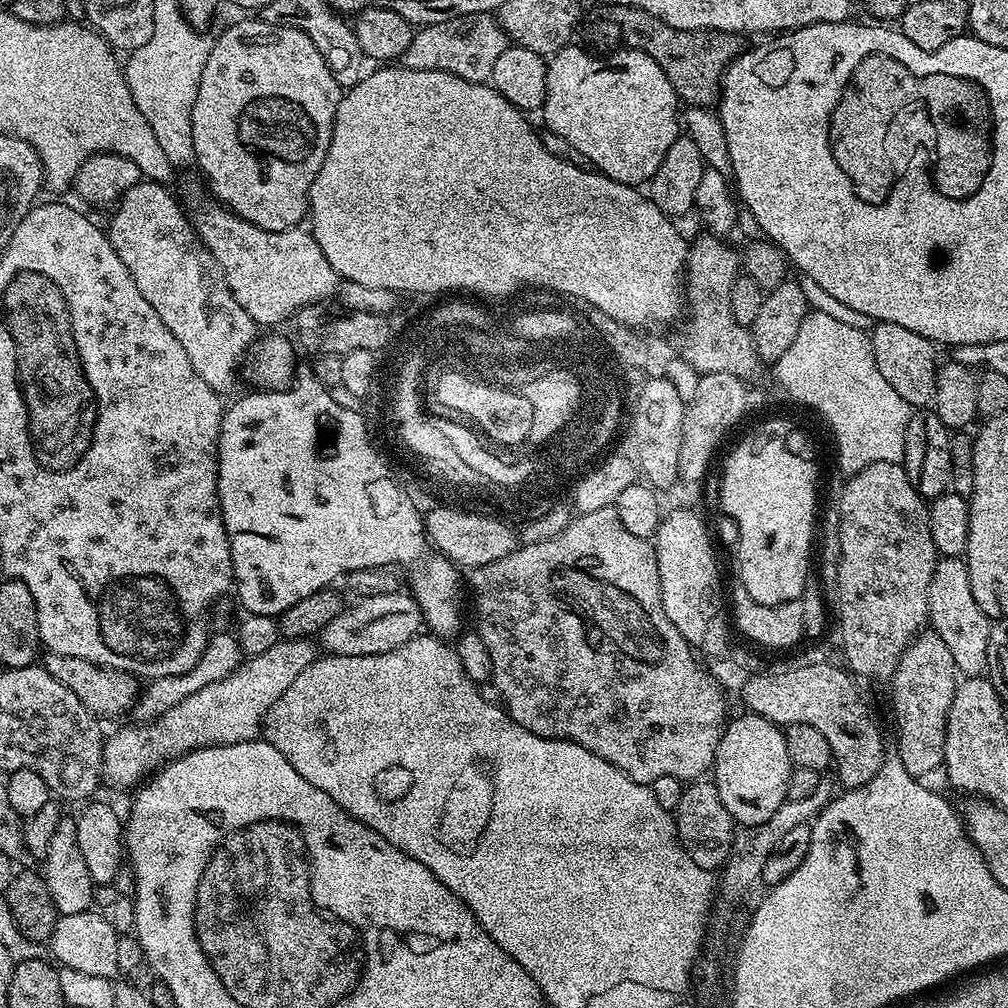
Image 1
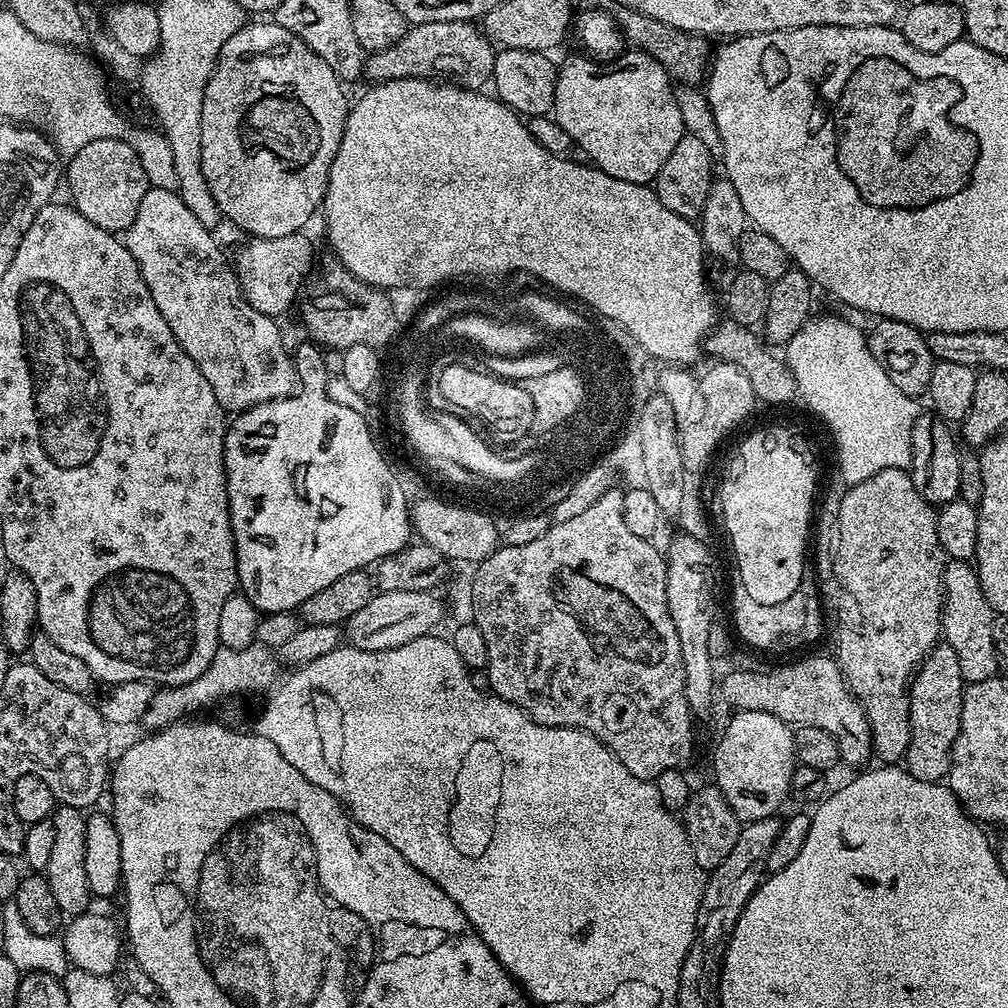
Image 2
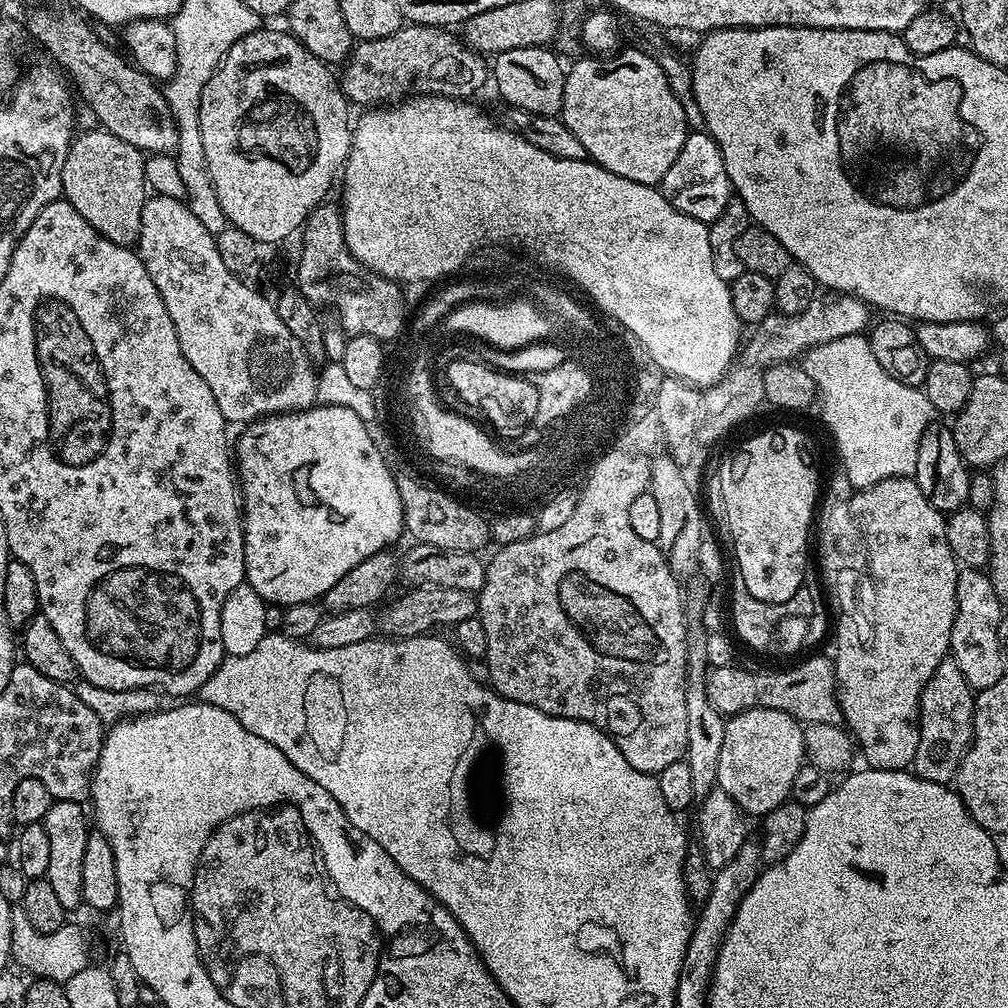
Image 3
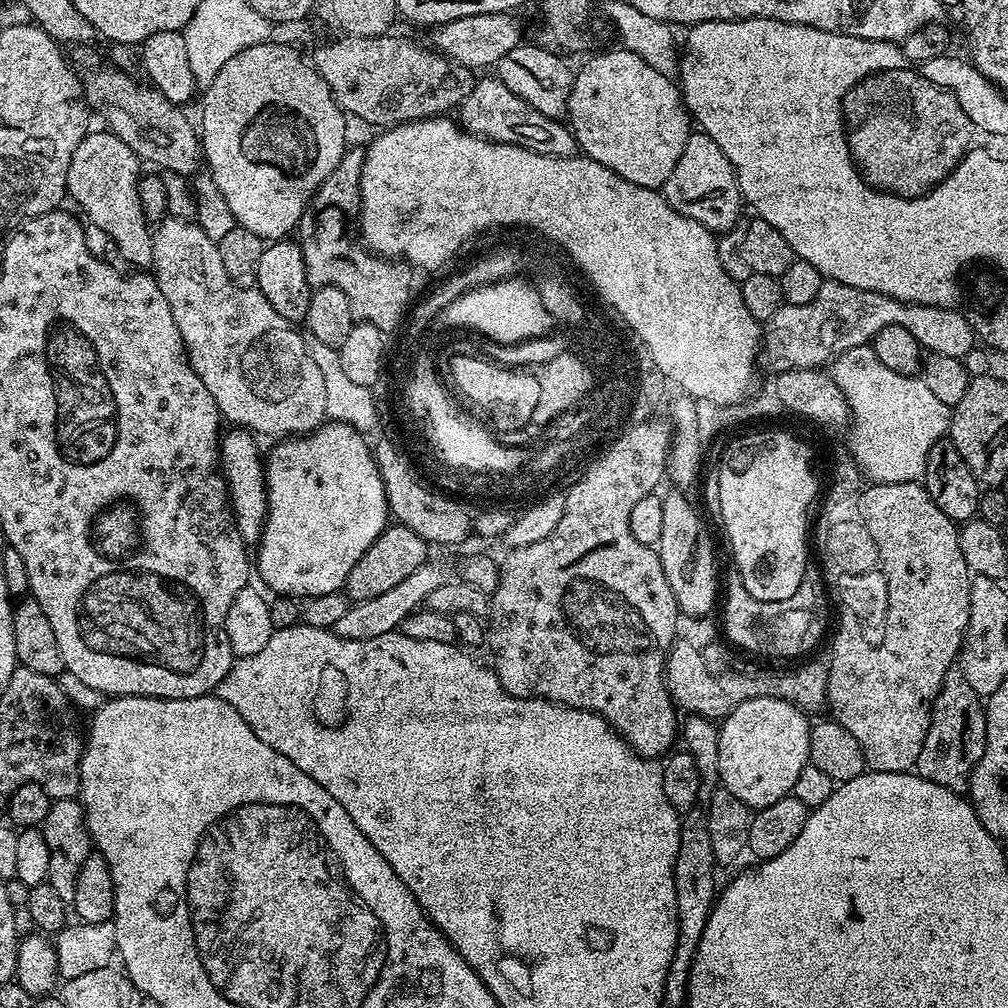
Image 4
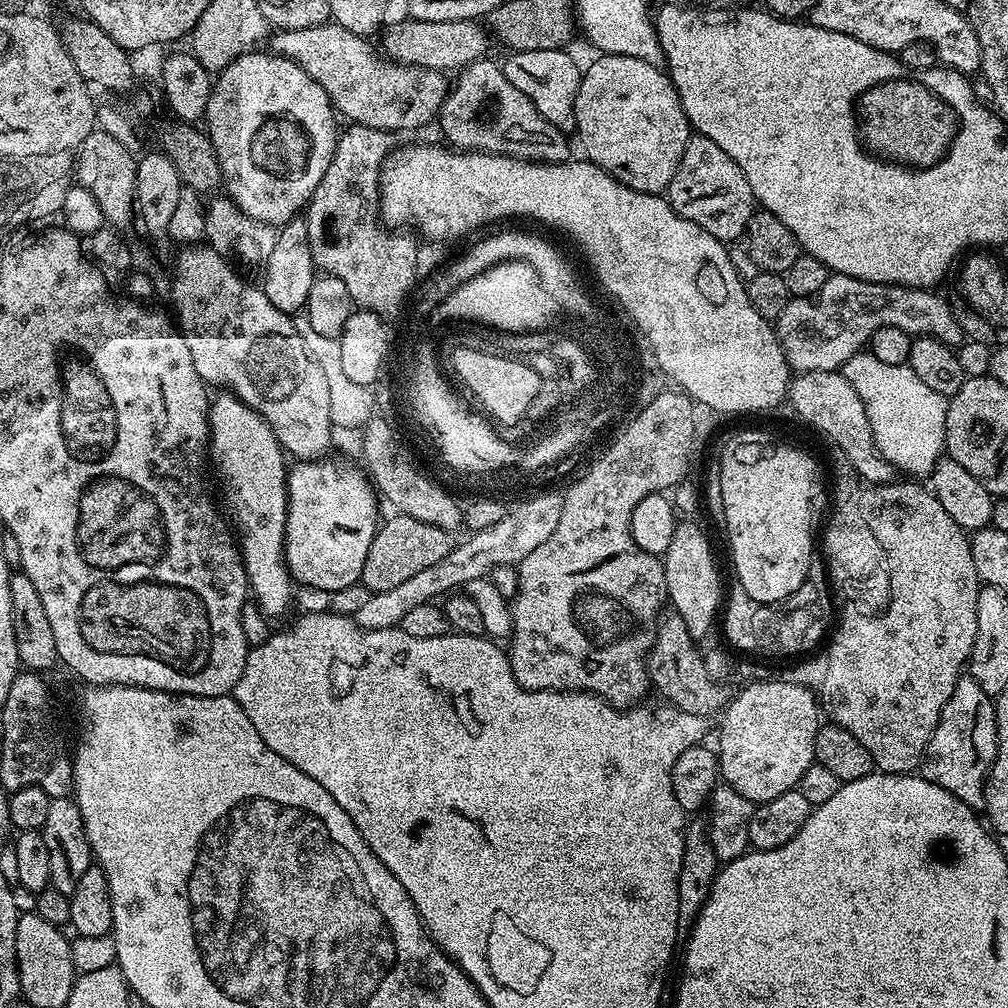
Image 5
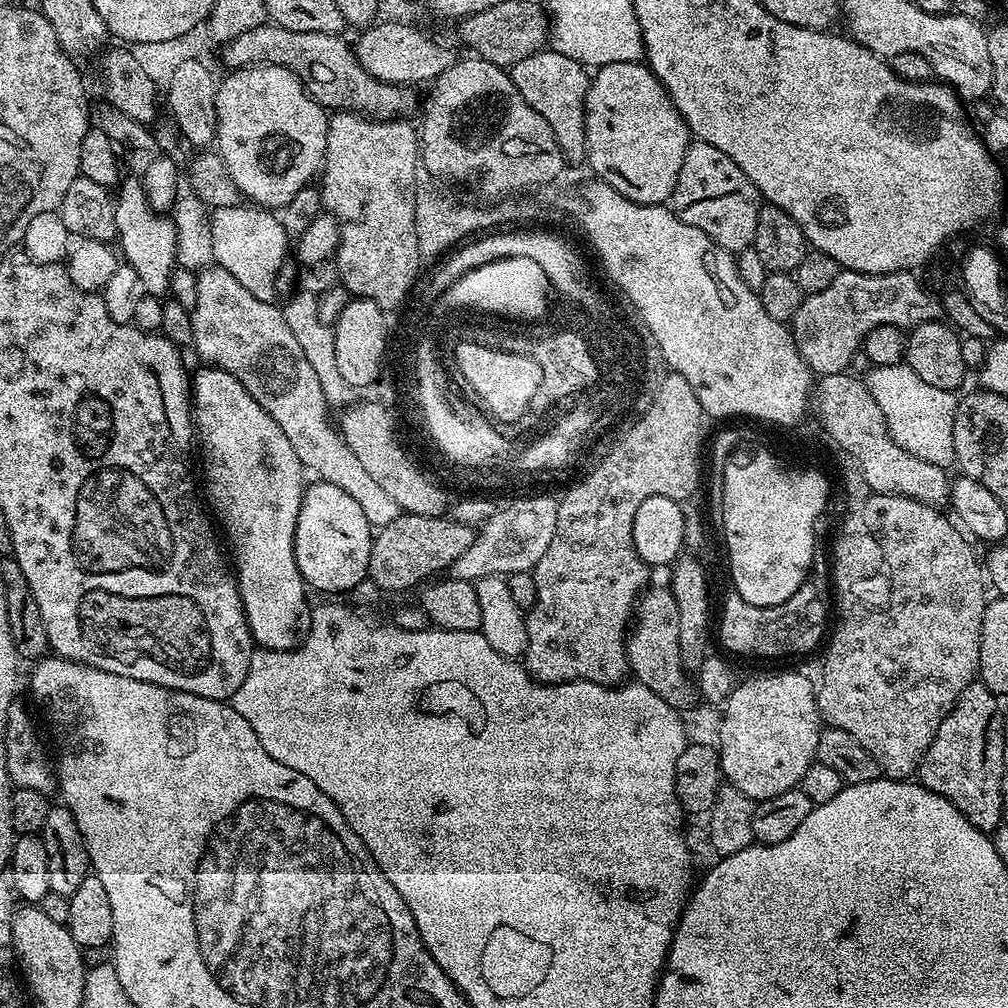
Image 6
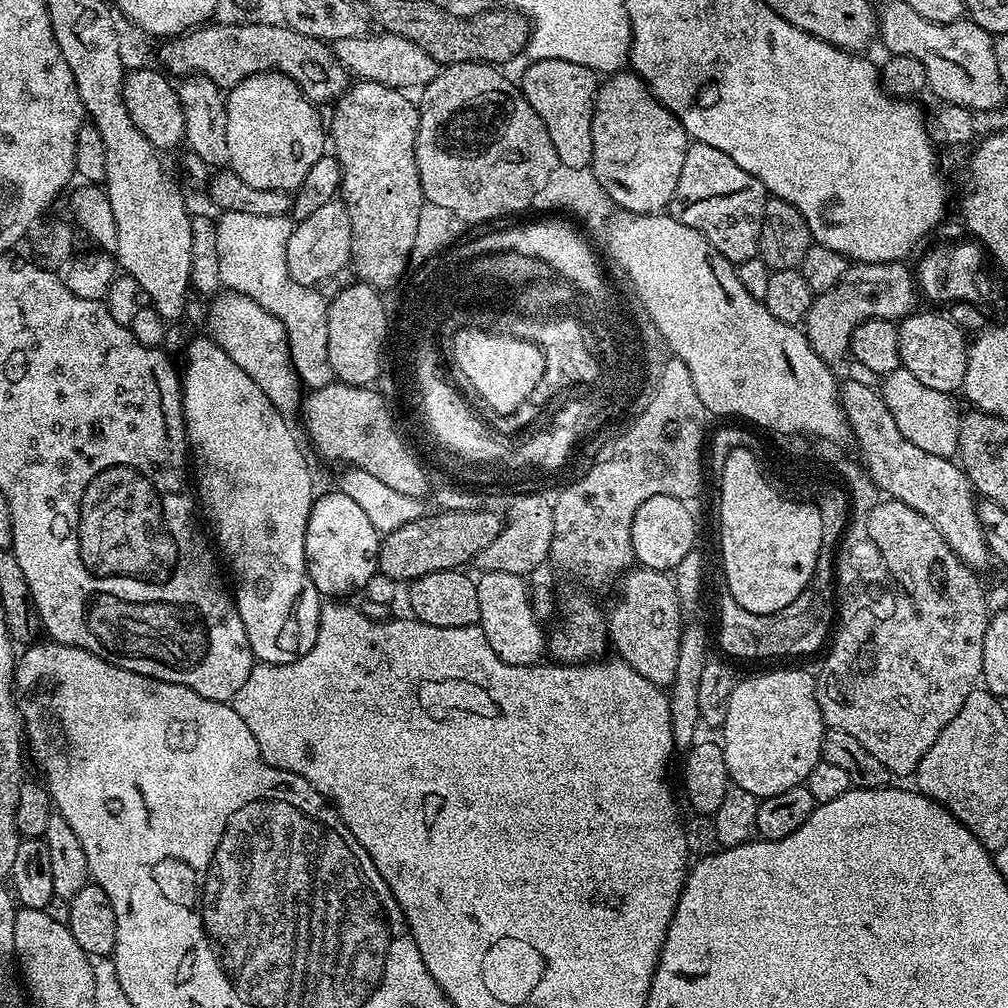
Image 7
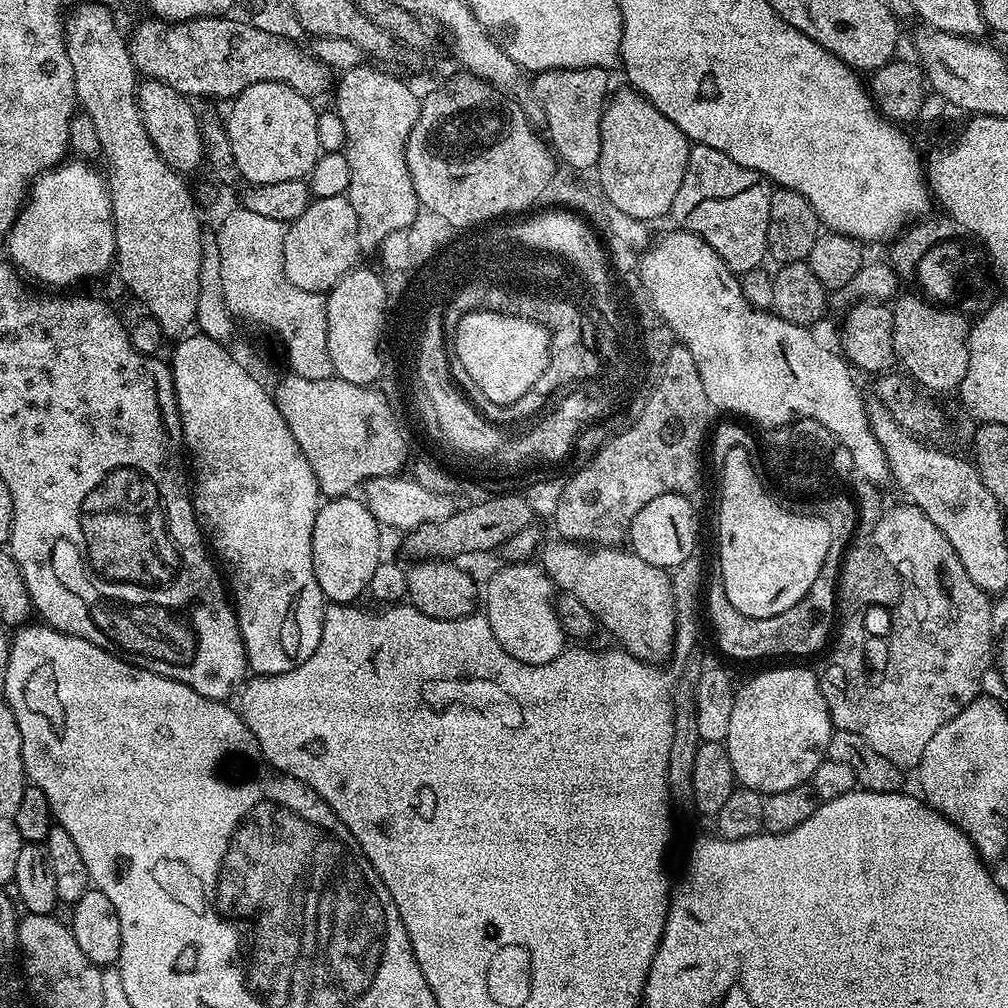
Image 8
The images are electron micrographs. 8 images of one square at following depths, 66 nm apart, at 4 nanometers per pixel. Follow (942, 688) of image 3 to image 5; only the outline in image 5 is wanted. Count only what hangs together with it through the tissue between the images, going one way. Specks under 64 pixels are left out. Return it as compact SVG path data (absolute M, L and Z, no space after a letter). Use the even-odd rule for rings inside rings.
M961 675L926 746L924 759L918 765L919 775L932 784L942 786L942 790L950 790L950 794L969 804L973 810L983 809L985 781L996 760L996 746L996 705L993 697L988 696L972 676Z

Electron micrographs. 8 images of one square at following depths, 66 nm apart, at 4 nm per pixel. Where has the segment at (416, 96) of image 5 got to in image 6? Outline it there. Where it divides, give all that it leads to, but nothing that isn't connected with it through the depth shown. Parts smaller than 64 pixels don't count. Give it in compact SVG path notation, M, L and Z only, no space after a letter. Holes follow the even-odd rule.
M265 22L254 30L246 30L246 34L238 34L233 40L223 45L225 69L248 68L252 64L273 64L290 70L297 76L304 89L320 103L325 110L347 110L371 116L378 120L395 120L404 118L412 108L412 96L407 87L398 84L387 84L376 80L358 62L353 45L343 40L343 35L331 32L295 32L279 28L277 24Z

